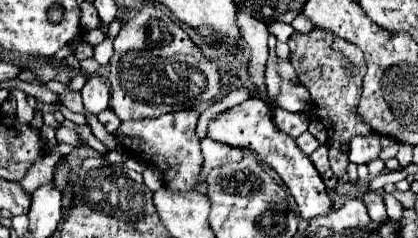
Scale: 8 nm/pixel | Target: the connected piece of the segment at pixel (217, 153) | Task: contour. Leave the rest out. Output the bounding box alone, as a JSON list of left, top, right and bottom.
[195,137,243,195]

